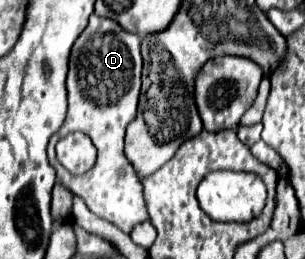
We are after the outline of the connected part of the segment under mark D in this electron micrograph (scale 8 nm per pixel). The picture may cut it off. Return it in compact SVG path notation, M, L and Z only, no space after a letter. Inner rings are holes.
M91 16L87 28L75 40L69 58L67 74L67 92L69 92L69 110L63 126L51 136L47 154L49 164L57 170L57 180L65 184L71 192L79 194L89 210L103 220L115 224L125 234L133 230L139 222L145 220L145 202L143 186L137 176L137 170L123 154L125 128L137 114L141 88L141 54L139 54L139 36L125 32L115 20ZM81 130L87 134L97 148L97 162L93 170L73 176L67 172L55 158L55 144L69 132Z

